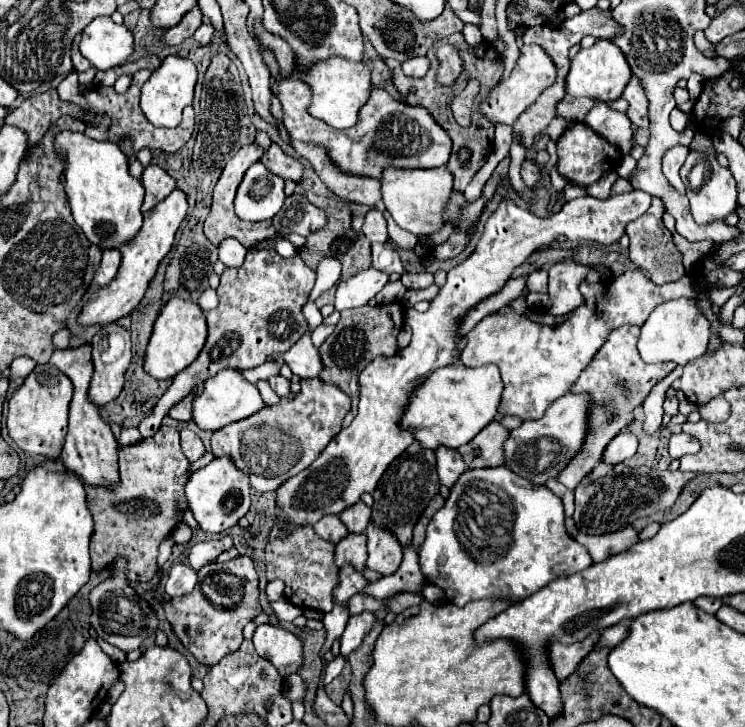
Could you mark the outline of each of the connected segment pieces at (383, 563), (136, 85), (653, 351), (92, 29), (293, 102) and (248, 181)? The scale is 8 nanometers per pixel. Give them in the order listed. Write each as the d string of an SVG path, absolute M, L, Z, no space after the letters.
M374 523L368 525L366 537L368 537L366 567L372 571L378 571L382 577L394 575L402 563L402 547L398 545L396 537L390 531L376 527Z
M140 69L136 71L132 85L128 87L126 93L116 93L114 87L94 87L86 93L86 99L90 101L92 109L88 111L88 117L92 121L96 121L96 127L88 127L86 135L92 139L108 139L108 141L118 141L120 137L128 137L128 141L120 141L118 146L122 149L125 155L134 155L138 153L138 149L148 147L148 149L158 149L158 151L166 151L166 153L176 153L180 147L184 147L184 143L190 139L192 131L194 131L194 109L186 107L184 115L182 115L182 123L174 129L160 129L154 127L142 113L140 109L140 89L142 85L148 81L152 71L148 69Z
M672 299L660 303L642 325L642 333L638 339L638 353L646 363L674 361L676 365L686 365L688 361L706 353L710 335L712 335L710 323L698 311L696 299Z
M96 17L84 31L82 31L82 41L80 41L80 53L86 57L92 67L104 71L118 67L126 61L126 57L132 53L132 33L124 25L116 25L110 17Z
M270 77L270 91L282 103L282 125L288 135L306 143L320 143L328 149L330 159L344 171L366 175L372 179L380 179L384 167L398 169L434 169L444 167L448 163L452 141L448 133L432 119L432 115L424 107L410 107L404 101L388 95L380 87L372 89L368 103L360 109L360 119L352 129L332 129L324 121L310 117L306 111L310 103L308 85L298 79L276 81Z
M256 161L244 173L234 199L234 207L240 219L256 223L272 219L284 205L284 199L284 181L270 173L260 161Z

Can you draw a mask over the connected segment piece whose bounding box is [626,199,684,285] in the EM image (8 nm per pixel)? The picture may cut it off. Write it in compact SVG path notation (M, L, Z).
M652 199L652 207L642 217L638 217L636 221L632 221L626 227L626 235L630 237L630 247L628 249L630 249L632 263L638 265L640 269L644 269L656 285L672 283L672 281L678 281L680 277L684 277L682 255L672 241L672 233L662 225L662 213L664 213L662 201Z

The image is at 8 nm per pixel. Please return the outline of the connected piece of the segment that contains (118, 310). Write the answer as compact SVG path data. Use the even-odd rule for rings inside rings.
M174 189L164 201L160 201L154 209L150 209L148 213L144 213L144 225L140 227L140 233L136 237L132 237L132 241L128 241L128 245L120 247L122 253L122 261L120 261L120 269L116 273L116 277L100 287L84 305L82 311L78 315L78 323L88 327L88 325L108 325L118 321L120 317L126 317L132 309L136 309L136 305L140 303L140 299L144 297L148 283L152 281L158 263L168 255L168 251L172 249L174 243L174 235L182 223L182 219L186 217L188 211L188 201L186 195L180 189Z

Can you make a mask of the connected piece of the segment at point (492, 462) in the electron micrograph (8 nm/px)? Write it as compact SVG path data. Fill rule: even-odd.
M498 421L486 425L470 443L458 449L468 469L482 467L498 467L504 461L502 443L508 437L508 429L504 429Z

